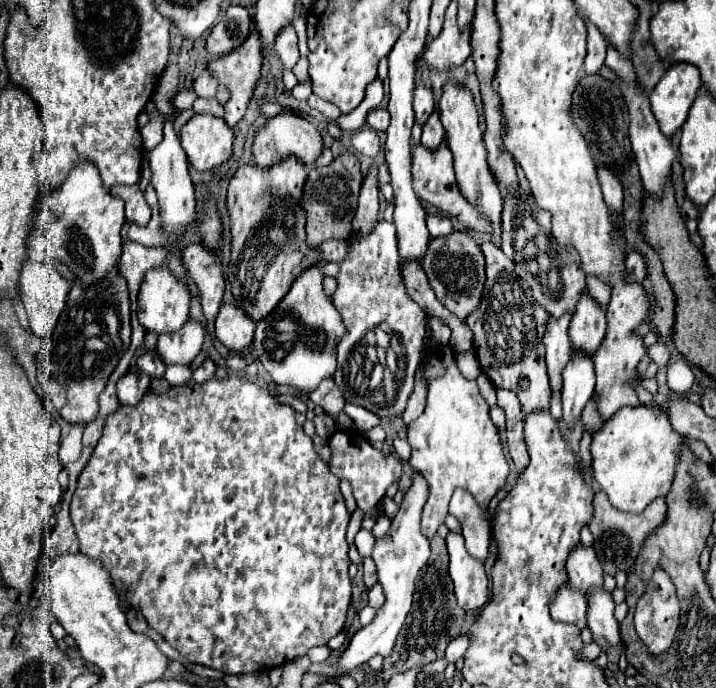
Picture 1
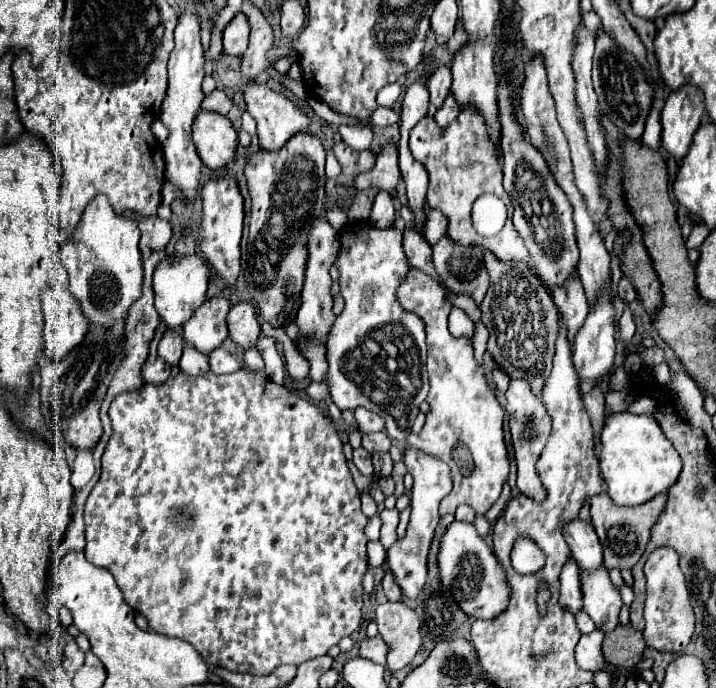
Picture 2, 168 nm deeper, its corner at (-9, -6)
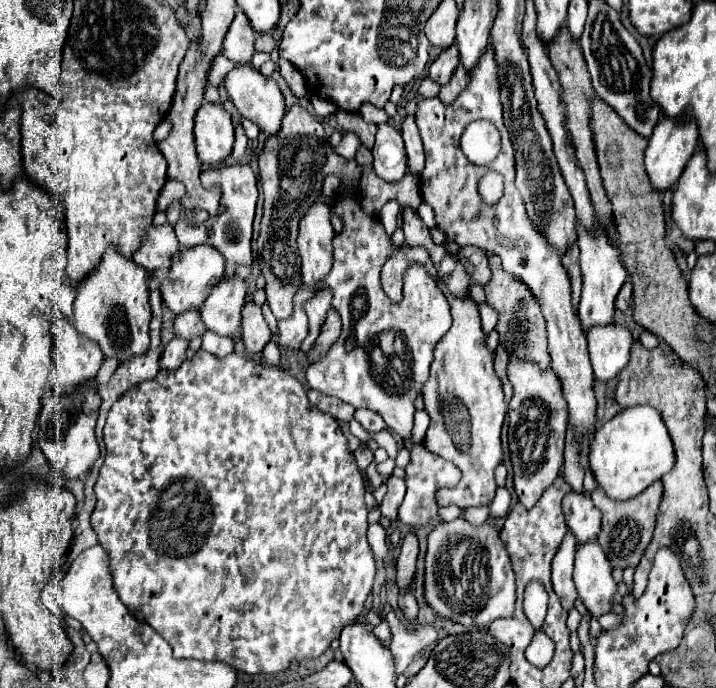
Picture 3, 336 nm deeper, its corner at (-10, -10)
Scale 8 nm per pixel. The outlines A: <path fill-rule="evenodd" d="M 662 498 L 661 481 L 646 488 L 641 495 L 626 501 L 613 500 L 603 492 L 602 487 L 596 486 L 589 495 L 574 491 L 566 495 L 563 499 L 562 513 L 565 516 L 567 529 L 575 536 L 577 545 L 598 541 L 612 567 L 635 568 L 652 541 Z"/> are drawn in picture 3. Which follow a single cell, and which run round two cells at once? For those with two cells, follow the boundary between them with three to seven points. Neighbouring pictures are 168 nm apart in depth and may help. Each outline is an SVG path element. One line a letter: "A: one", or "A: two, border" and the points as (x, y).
A: two, border (589, 495), (594, 507), (600, 513), (600, 530), (597, 540)

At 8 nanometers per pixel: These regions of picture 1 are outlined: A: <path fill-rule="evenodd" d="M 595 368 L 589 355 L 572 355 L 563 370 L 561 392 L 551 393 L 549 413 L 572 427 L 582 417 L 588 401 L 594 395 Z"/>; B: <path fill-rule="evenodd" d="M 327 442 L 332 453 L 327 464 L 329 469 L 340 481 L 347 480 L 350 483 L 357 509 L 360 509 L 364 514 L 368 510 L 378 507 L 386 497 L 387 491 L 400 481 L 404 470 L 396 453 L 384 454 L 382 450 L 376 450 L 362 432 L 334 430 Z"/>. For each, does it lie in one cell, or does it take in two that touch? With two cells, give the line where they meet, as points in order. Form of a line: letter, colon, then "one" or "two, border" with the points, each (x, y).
A: two, border (561, 391), (561, 405), (561, 418)
B: one

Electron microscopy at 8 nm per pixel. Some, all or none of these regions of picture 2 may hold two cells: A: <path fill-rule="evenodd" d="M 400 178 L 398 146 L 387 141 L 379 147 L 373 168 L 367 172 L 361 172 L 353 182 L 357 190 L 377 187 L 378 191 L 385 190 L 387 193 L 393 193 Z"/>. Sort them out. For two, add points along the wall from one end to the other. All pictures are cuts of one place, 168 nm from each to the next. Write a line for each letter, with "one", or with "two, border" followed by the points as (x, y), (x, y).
A: one

